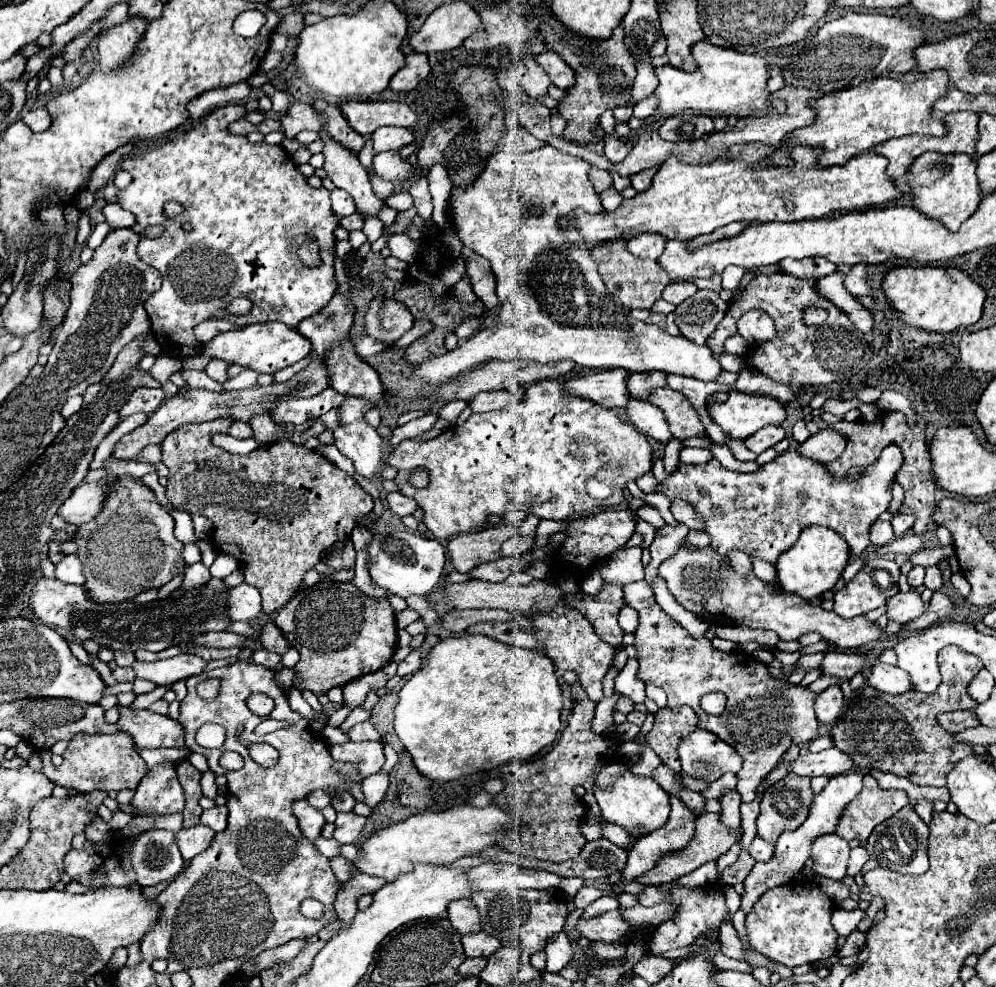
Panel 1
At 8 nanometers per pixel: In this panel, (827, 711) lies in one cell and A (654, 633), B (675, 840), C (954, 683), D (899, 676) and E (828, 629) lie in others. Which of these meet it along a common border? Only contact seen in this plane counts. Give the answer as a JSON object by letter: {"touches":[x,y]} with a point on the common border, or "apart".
{"A":{"touches":[814,709]},"B":"apart","C":{"touches":[842,714]},"D":"apart","E":"apart"}

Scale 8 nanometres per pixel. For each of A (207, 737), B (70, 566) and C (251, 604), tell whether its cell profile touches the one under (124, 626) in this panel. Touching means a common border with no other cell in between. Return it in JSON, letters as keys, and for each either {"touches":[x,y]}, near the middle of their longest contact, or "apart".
{"A":"apart","B":{"touches":[68,583]},"C":{"touches":[227,605]}}

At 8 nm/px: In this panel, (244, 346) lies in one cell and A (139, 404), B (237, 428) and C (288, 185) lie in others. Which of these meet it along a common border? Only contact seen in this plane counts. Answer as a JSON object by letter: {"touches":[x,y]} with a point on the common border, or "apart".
{"A":"apart","B":"apart","C":{"touches":[276,321]}}

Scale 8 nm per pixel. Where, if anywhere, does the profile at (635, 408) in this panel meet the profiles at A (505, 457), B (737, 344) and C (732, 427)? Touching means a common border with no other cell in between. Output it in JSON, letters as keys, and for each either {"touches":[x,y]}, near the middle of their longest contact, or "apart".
{"A":{"touches":[636,428]},"B":"apart","C":"apart"}

